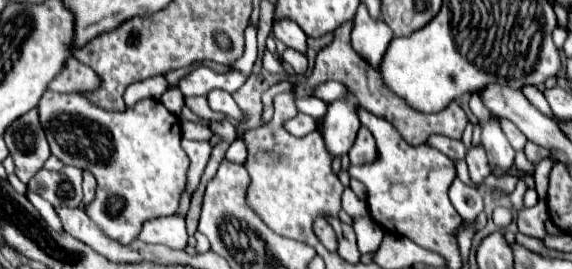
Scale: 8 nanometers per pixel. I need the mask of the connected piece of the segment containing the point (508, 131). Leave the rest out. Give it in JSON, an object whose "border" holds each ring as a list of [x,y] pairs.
{"border":[[[500,118],[500,126],[502,126],[502,132],[506,134],[508,142],[512,144],[512,148],[514,148],[516,152],[524,150],[524,144],[526,144],[526,136],[524,136],[524,134],[518,130],[518,126],[516,126],[514,122],[506,120],[506,118]]]}

